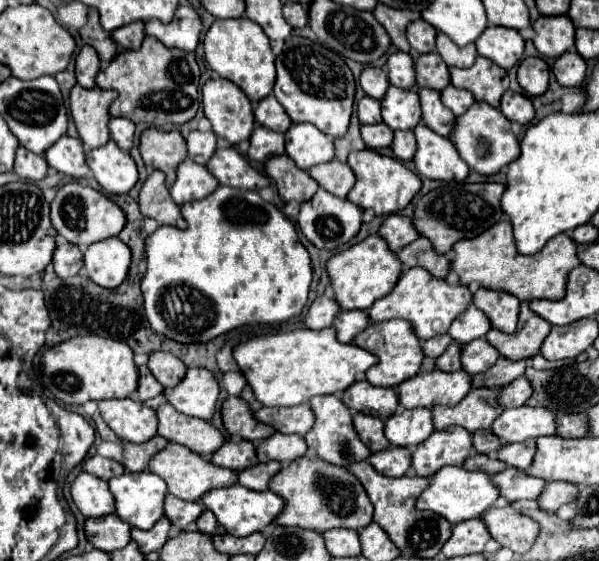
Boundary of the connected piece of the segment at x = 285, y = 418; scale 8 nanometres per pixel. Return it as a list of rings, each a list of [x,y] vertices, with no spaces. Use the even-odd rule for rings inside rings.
[[[308,403],[296,407],[262,407],[254,413],[254,417],[272,425],[280,433],[296,433],[302,437],[312,429],[312,423],[316,421]]]

